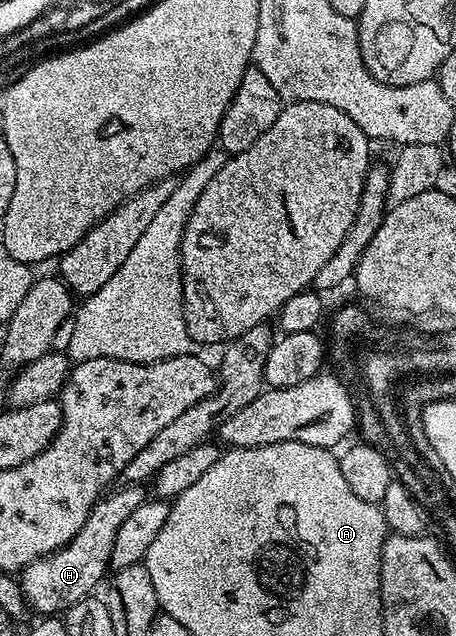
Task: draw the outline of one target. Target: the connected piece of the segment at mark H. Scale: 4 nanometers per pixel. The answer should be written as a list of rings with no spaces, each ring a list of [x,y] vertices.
[[[120,485],[109,490],[97,501],[94,509],[90,509],[86,525],[78,529],[78,533],[70,542],[53,555],[42,557],[24,568],[19,576],[20,587],[33,612],[41,611],[39,614],[44,617],[59,616],[67,611],[70,605],[89,598],[95,592],[92,590],[100,582],[105,582],[110,571],[110,549],[114,549],[114,536],[118,534],[118,529],[124,524],[126,517],[130,517],[130,513],[134,513],[134,509],[144,503],[144,489],[140,485]]]

